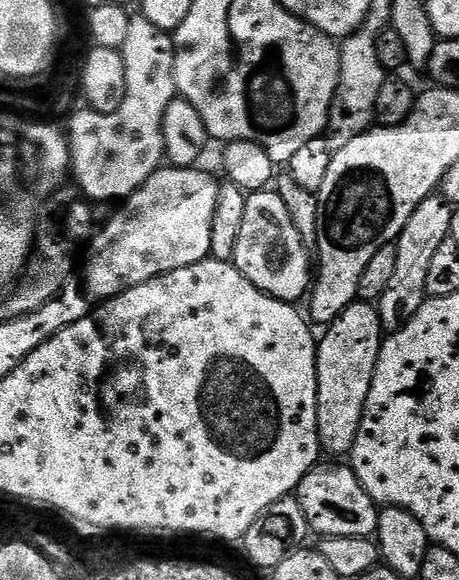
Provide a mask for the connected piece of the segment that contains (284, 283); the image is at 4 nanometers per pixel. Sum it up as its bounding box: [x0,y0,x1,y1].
[232,189,313,303]

